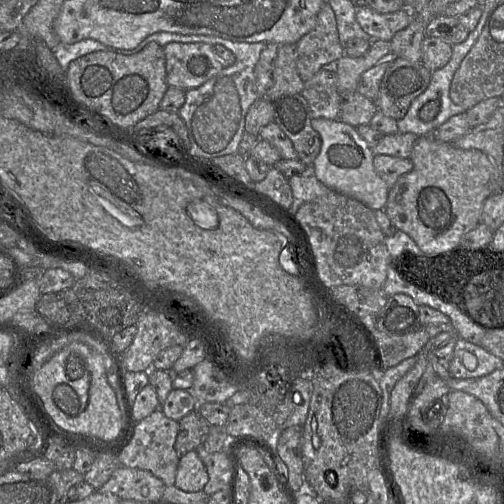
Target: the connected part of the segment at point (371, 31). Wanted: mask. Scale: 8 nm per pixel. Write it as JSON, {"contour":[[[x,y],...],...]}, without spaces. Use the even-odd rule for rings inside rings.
{"contour":[[[364,6],[356,9],[356,20],[362,30],[373,39],[391,41],[398,31],[409,25],[412,14],[407,9],[393,13],[378,13]]]}

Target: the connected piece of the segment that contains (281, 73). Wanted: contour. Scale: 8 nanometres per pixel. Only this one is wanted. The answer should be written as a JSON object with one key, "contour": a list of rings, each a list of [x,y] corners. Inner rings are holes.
{"contour":[[[266,43],[266,47],[261,52],[255,65],[254,75],[258,98],[264,98],[271,102],[283,95],[301,93],[304,82],[300,78],[296,68],[296,45]]]}

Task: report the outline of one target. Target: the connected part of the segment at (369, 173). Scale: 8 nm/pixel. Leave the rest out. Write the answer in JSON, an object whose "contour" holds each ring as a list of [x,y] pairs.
{"contour":[[[316,118],[311,125],[321,138],[320,152],[313,162],[317,179],[338,193],[354,198],[372,210],[384,209],[389,188],[387,183],[377,174],[372,148],[359,135],[356,127],[339,119]]]}

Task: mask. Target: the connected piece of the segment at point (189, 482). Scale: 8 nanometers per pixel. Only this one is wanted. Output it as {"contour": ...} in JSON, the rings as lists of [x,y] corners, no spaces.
{"contour":[[[196,450],[180,458],[174,484],[177,488],[185,492],[202,491],[207,482],[207,469]]]}

